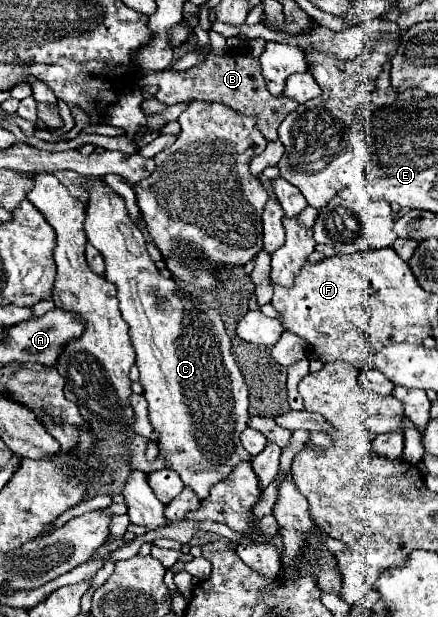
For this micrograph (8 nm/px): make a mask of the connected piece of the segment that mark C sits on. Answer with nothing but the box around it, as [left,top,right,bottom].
[85,176,251,500]

